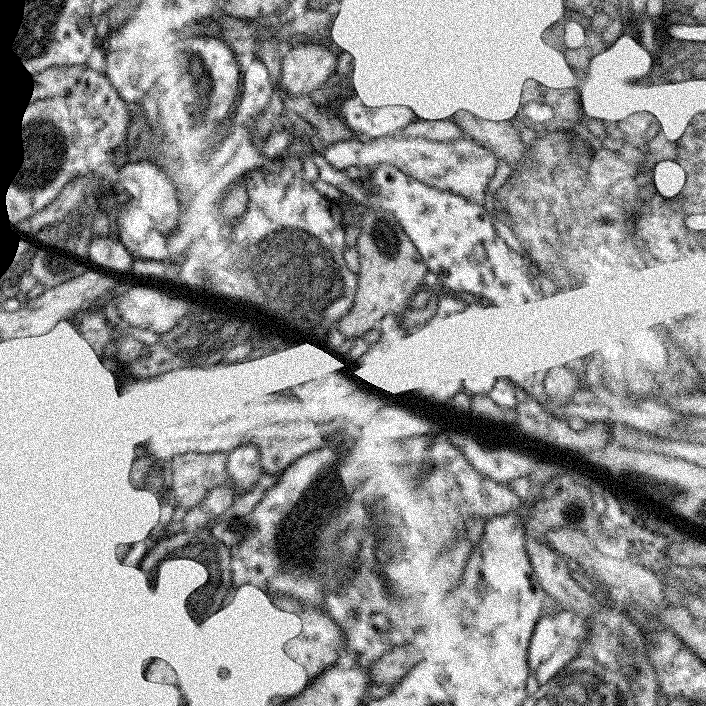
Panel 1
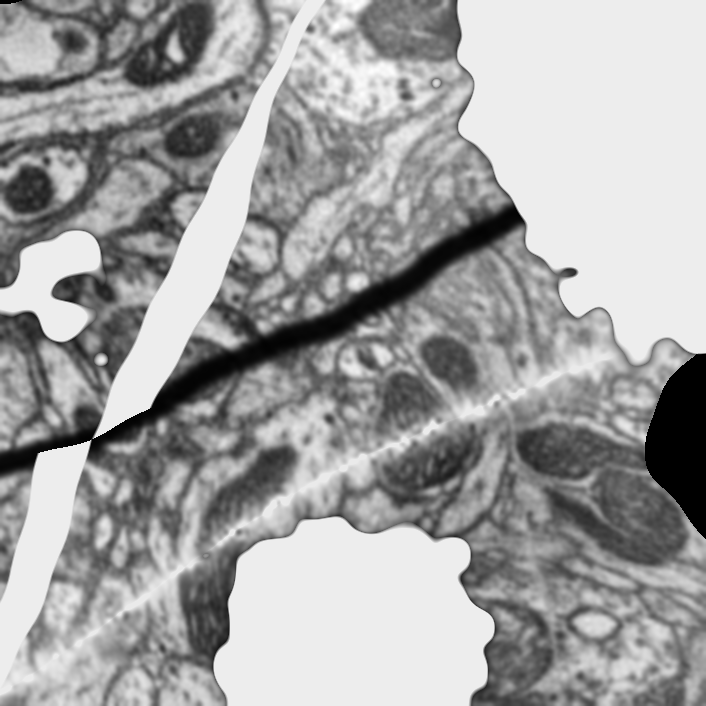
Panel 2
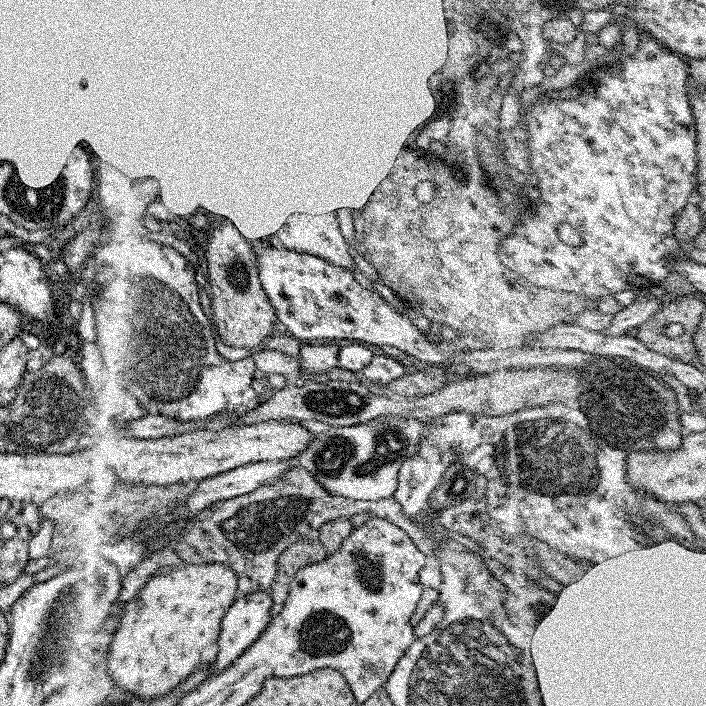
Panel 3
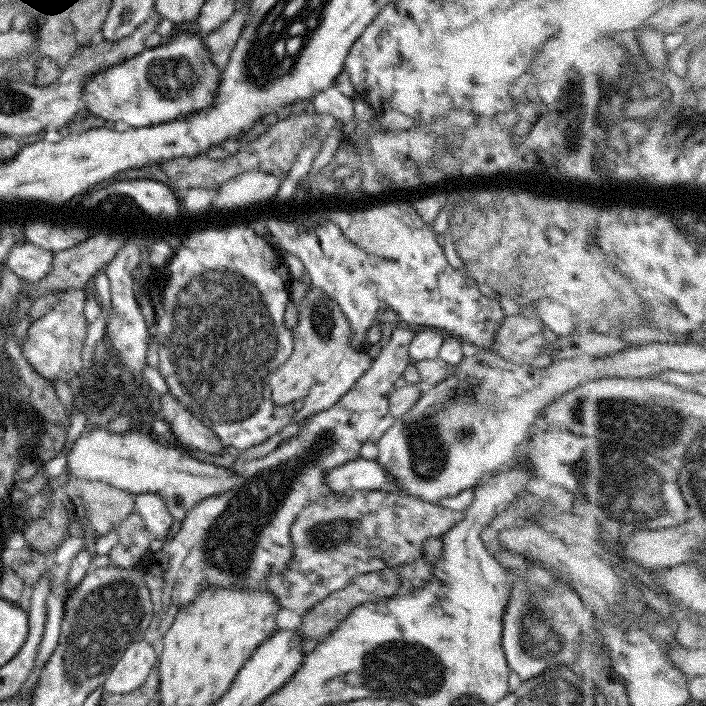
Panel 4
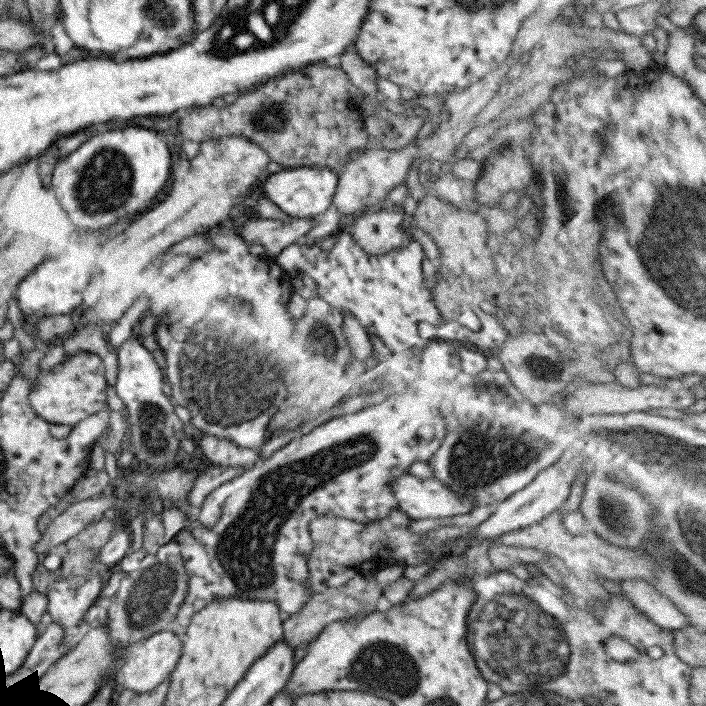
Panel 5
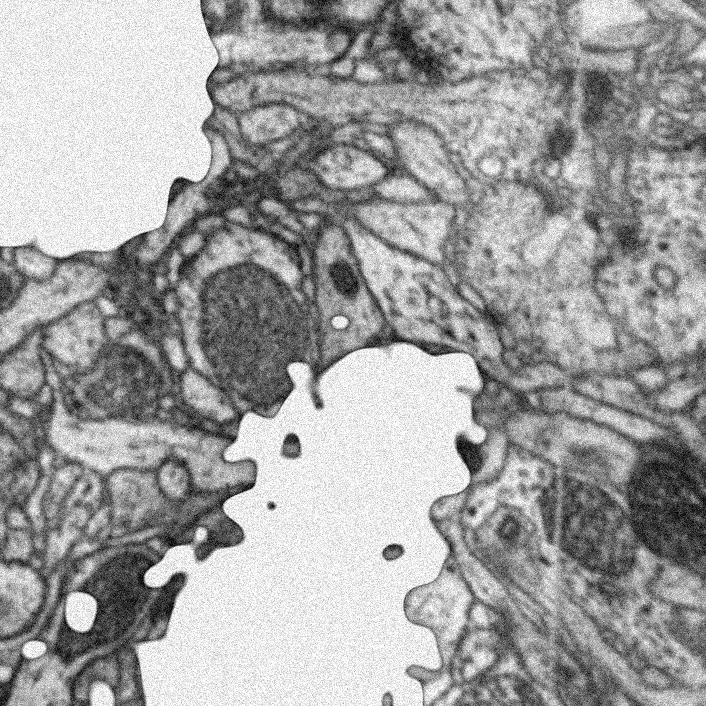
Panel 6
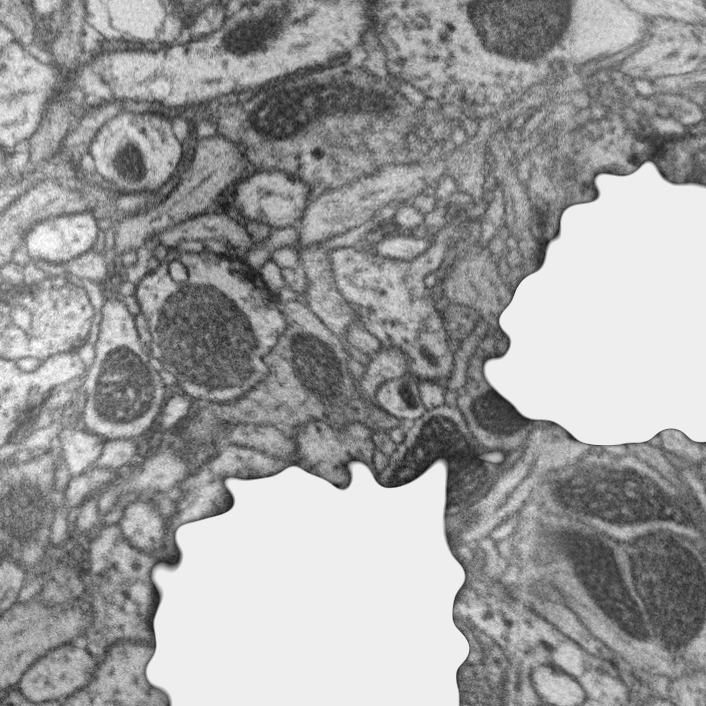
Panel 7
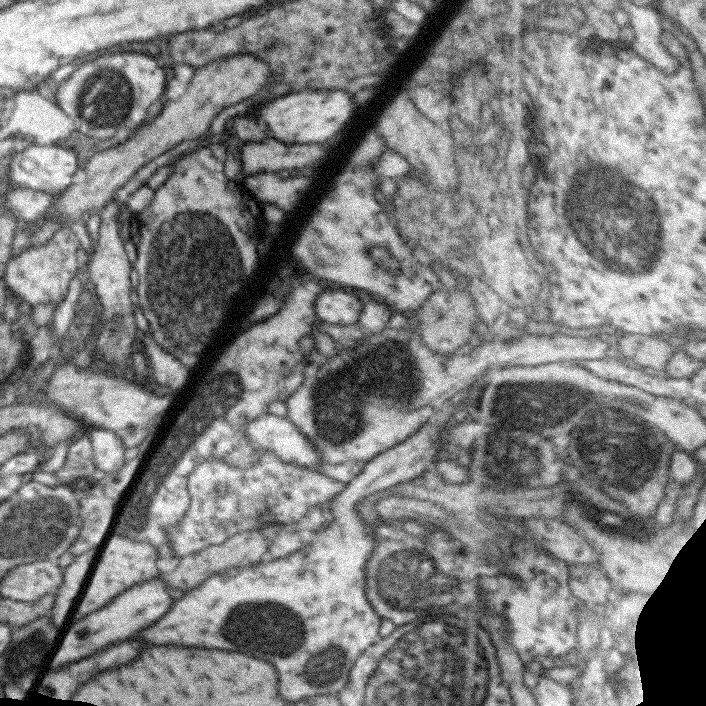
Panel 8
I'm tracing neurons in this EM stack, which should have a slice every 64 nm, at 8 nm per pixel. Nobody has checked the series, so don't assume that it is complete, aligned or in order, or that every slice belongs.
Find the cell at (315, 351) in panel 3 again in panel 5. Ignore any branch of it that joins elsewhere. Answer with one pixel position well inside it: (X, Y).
(258, 549)

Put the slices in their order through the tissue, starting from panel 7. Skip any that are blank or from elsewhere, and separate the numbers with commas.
7, 2, 5, 8, 4, 1, 6, 3

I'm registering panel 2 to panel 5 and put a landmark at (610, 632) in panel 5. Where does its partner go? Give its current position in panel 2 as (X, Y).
(580, 611)

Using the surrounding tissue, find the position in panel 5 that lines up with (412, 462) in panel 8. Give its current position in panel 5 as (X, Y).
(535, 508)

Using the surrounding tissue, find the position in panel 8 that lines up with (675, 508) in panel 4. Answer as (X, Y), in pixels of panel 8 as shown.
(562, 470)

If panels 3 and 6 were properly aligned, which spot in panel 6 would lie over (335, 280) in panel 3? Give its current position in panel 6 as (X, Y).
(433, 285)

